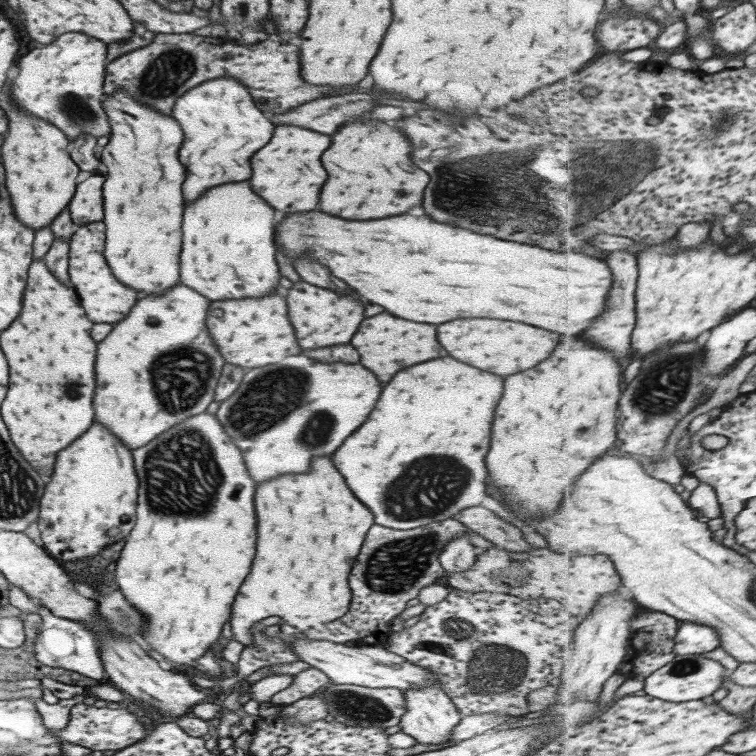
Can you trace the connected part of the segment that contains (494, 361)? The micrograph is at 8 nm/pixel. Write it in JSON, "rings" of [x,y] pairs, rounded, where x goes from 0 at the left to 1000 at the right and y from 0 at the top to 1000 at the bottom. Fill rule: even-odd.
{"rings":[[[612,421],[578,431],[578,452],[591,463],[597,474],[657,497],[673,497],[679,492],[708,484],[726,471],[737,450],[739,444],[724,437],[694,431],[689,426],[665,426],[652,421]]]}

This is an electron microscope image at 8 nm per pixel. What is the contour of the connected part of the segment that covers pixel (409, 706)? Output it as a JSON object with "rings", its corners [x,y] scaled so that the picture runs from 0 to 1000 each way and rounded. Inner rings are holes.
{"rings":[[[567,903],[565,910],[552,910],[552,913],[536,913],[533,922],[536,922],[536,939],[529,947],[526,955],[528,968],[544,974],[552,983],[557,984],[583,984],[586,981],[598,983],[595,976],[595,966],[607,955],[610,944],[602,938],[597,926],[582,913],[578,903]]]}

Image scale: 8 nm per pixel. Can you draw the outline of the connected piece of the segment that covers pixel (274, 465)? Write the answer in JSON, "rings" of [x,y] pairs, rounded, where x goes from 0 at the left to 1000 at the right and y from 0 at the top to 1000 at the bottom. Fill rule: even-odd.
{"rings":[[[382,471],[369,484],[328,488],[311,519],[291,532],[283,550],[320,595],[327,624],[343,640],[372,627],[407,623],[414,603],[446,595],[496,537],[504,519],[501,505],[478,481],[427,481],[409,472]]]}

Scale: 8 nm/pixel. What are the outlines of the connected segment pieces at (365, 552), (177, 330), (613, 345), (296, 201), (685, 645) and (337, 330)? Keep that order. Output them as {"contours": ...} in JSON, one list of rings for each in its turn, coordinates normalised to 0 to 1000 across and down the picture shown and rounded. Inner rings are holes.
{"contours":[[[[603,684],[587,685],[538,701],[522,701],[493,692],[484,704],[478,728],[467,743],[460,762],[464,791],[459,810],[433,827],[403,833],[401,841],[409,847],[433,847],[446,852],[474,849],[479,853],[508,851],[517,839],[517,820],[537,806],[536,798],[581,765],[587,754],[579,742],[586,721],[607,708],[618,708],[631,733],[651,724],[651,718],[612,696]]],[[[237,376],[218,386],[184,392],[171,415],[148,430],[149,437],[128,455],[126,505],[139,513],[126,513],[124,556],[142,565],[171,595],[194,587],[216,569],[245,553],[266,548],[282,530],[295,474],[271,434],[274,394]]],[[[812,331],[803,336],[806,341],[806,352],[813,357],[813,389],[808,389],[808,405],[803,410],[803,415],[798,415],[798,421],[792,421],[792,426],[787,426],[787,431],[782,431],[782,437],[776,437],[776,450],[782,452],[792,452],[792,458],[808,463],[819,476],[829,474],[835,468],[835,442],[840,434],[840,384],[843,384],[843,365],[845,365],[844,340],[840,335],[831,331]]],[[[366,164],[353,193],[332,206],[332,251],[343,257],[358,275],[372,280],[398,280],[414,278],[419,270],[419,257],[430,241],[430,225],[425,222],[422,206],[435,193],[435,180],[393,169],[385,164]]],[[[901,823],[893,848],[894,868],[929,866],[952,857],[948,831],[930,828],[921,823]]],[[[388,373],[388,378],[380,384],[377,399],[380,399],[382,426],[393,439],[390,447],[398,460],[409,460],[409,463],[440,458],[440,455],[459,455],[480,421],[480,405],[470,394],[459,389],[451,392],[438,384],[411,378],[406,373]]]]}

